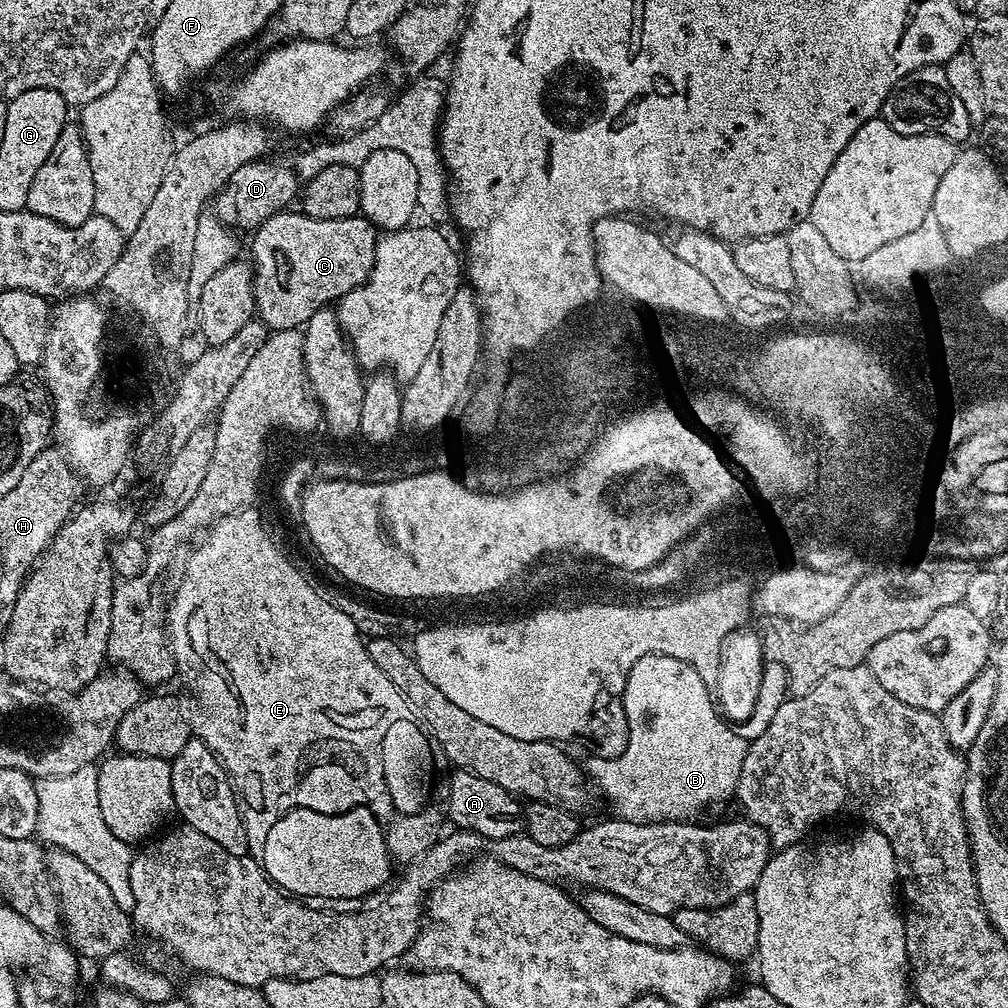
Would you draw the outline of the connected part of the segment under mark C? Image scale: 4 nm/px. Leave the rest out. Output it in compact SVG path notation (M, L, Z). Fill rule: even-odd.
M285 210L274 214L269 220L260 224L255 229L252 240L252 256L250 255L250 263L254 269L252 285L254 286L254 294L256 295L256 316L265 327L271 331L290 330L291 328L303 329L309 318L315 314L319 308L327 308L333 302L339 302L347 292L354 290L358 286L362 286L368 281L368 275L372 272L374 266L374 258L376 257L376 244L378 241L378 229L375 224L371 224L362 214L351 216L350 218L342 218L341 220L319 220L318 218L310 218L305 216L303 211Z

